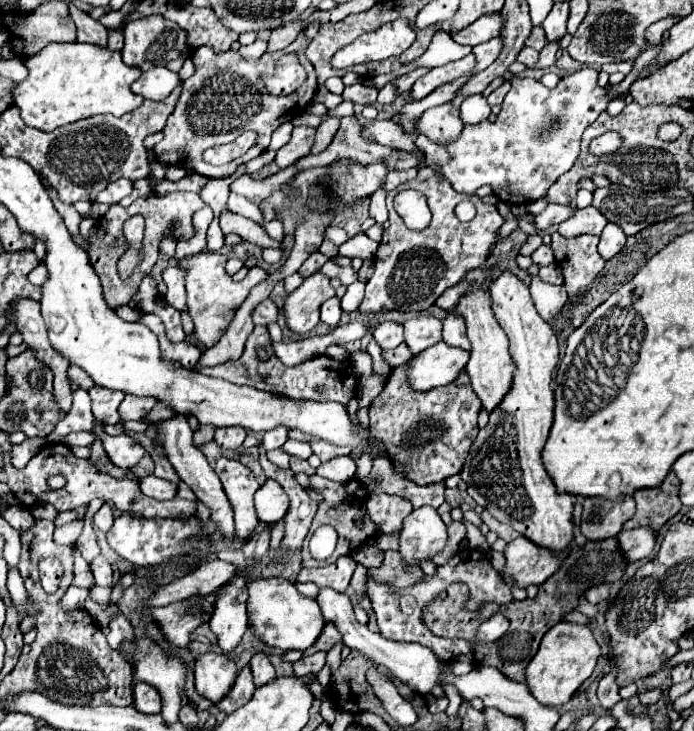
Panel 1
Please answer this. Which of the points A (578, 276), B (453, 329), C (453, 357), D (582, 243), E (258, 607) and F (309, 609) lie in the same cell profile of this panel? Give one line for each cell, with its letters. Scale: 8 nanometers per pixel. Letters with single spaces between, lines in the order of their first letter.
A D
B
C
E F

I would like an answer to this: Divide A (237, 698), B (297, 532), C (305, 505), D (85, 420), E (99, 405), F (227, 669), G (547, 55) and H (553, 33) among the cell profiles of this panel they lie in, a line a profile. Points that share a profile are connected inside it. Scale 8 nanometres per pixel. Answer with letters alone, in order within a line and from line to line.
A
B C
D
E
F
G
H

